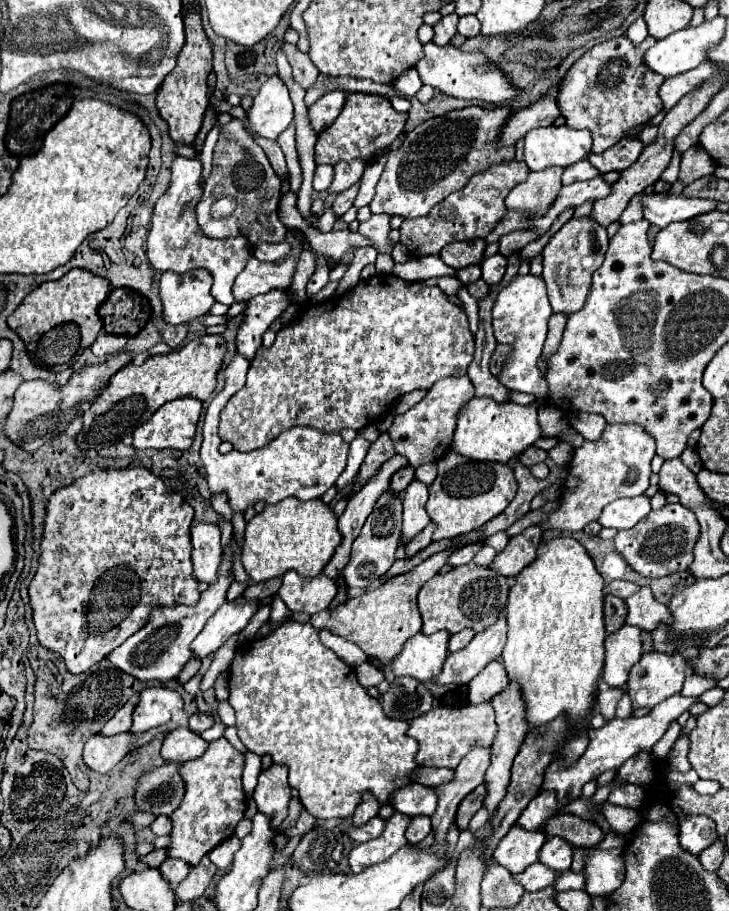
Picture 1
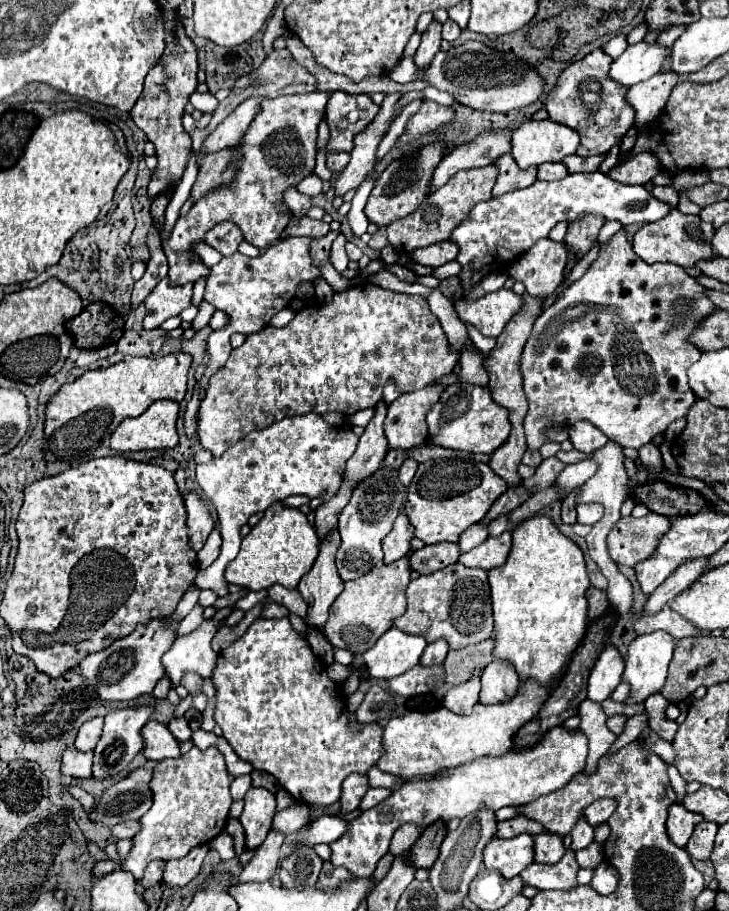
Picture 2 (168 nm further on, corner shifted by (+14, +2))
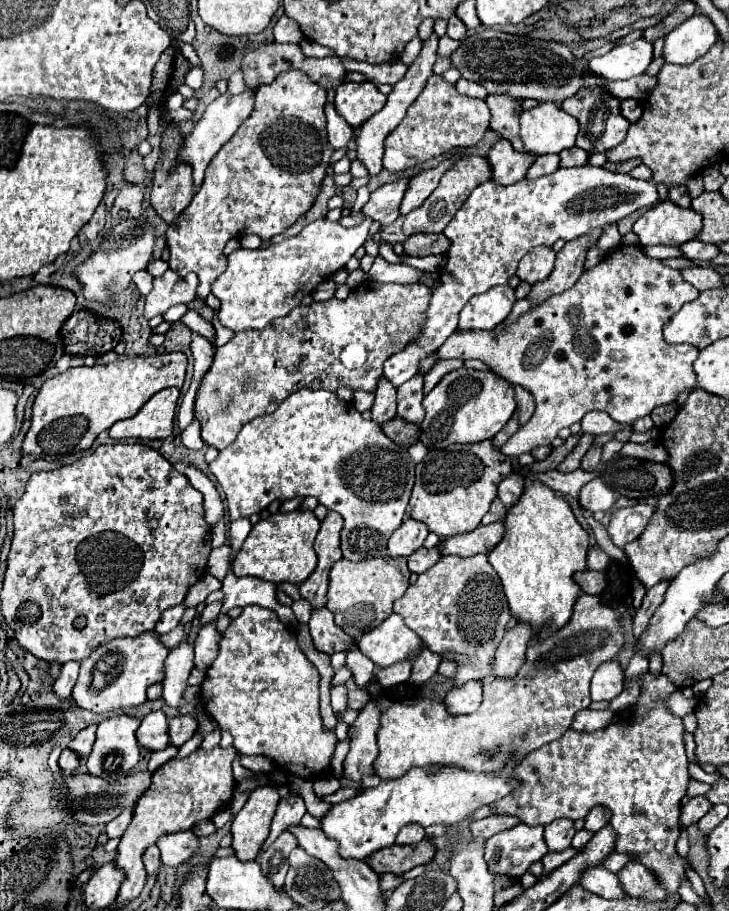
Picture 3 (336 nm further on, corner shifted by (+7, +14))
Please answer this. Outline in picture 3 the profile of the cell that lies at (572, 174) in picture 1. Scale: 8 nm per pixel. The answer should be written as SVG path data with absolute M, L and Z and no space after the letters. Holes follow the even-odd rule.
M544 154L538 156L536 162L530 166L528 170L528 178L536 178L536 176L544 176L544 174L552 174L560 168L560 156L558 154Z

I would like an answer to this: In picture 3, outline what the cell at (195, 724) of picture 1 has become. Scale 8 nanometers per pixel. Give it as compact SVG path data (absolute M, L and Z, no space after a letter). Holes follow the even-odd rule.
M192 714L174 716L170 720L170 742L174 746L182 746L186 740L190 740L194 736L196 730L198 730L198 722Z

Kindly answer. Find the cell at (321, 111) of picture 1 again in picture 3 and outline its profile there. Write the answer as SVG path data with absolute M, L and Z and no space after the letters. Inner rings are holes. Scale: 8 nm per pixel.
M300 70L284 72L270 86L258 88L250 118L244 120L244 126L240 126L240 130L236 130L236 134L220 148L216 158L208 164L202 188L196 192L184 214L170 224L166 232L166 242L170 248L168 264L180 276L186 276L188 272L198 274L198 296L202 300L210 294L212 282L226 270L226 256L222 250L230 238L256 234L262 240L270 240L292 226L296 218L300 218L312 206L334 152L326 138L324 104L326 90L310 82Z

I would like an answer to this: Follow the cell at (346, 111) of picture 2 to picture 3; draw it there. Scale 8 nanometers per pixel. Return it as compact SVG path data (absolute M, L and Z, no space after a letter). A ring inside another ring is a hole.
M344 82L336 88L336 112L352 126L358 128L364 120L376 114L386 104L386 96L378 92L372 82Z

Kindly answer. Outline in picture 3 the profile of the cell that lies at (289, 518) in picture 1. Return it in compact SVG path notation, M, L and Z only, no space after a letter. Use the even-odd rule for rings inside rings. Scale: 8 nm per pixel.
M292 510L292 512L276 512L266 520L260 520L252 526L242 550L232 562L232 570L236 576L256 576L268 582L304 582L316 568L318 556L314 552L314 538L318 534L320 520L312 510Z

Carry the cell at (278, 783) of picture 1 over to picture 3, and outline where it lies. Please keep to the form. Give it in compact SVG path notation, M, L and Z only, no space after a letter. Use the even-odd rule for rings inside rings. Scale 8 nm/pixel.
M258 786L252 790L244 808L232 820L232 848L240 860L254 860L260 846L270 834L270 822L274 818L280 794L276 786Z

